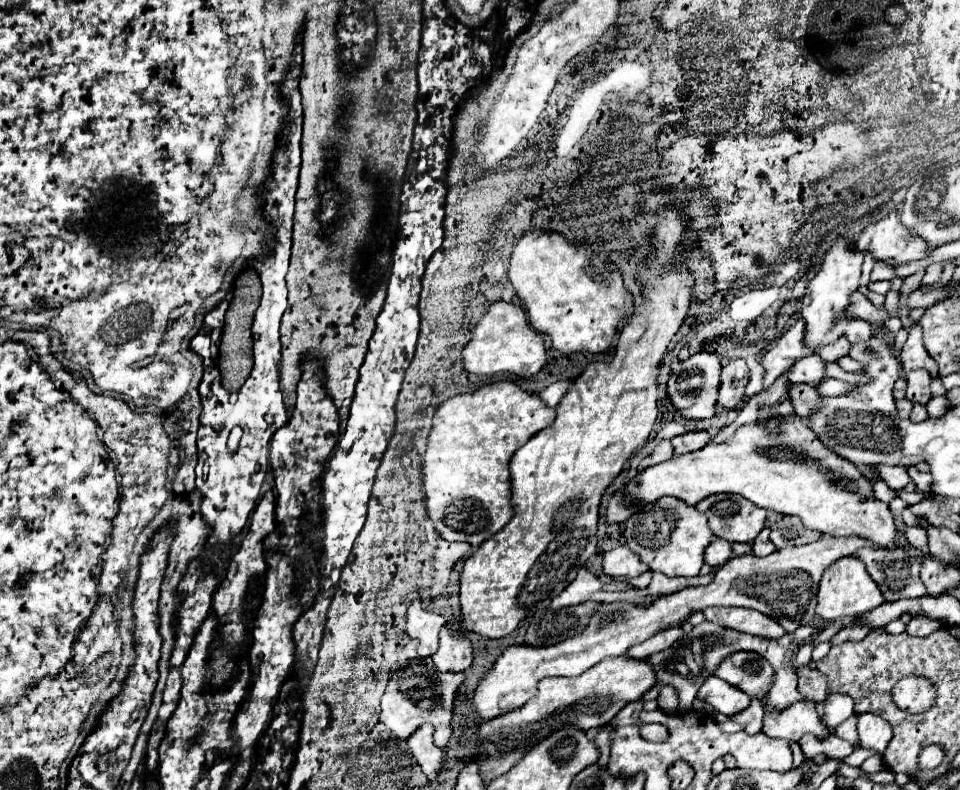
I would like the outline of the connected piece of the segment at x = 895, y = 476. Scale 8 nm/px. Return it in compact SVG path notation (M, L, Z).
M875 465L875 471L879 473L881 481L885 481L893 491L901 491L911 481L907 469L901 465Z

